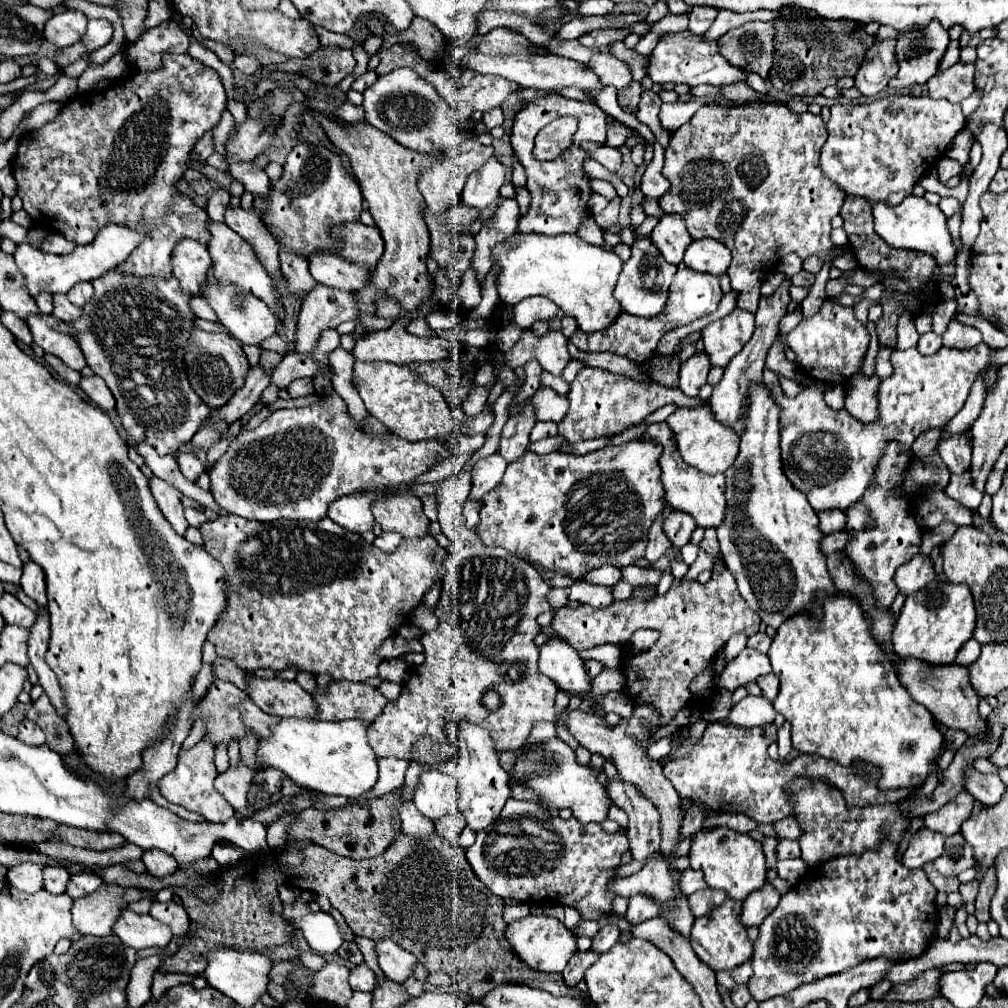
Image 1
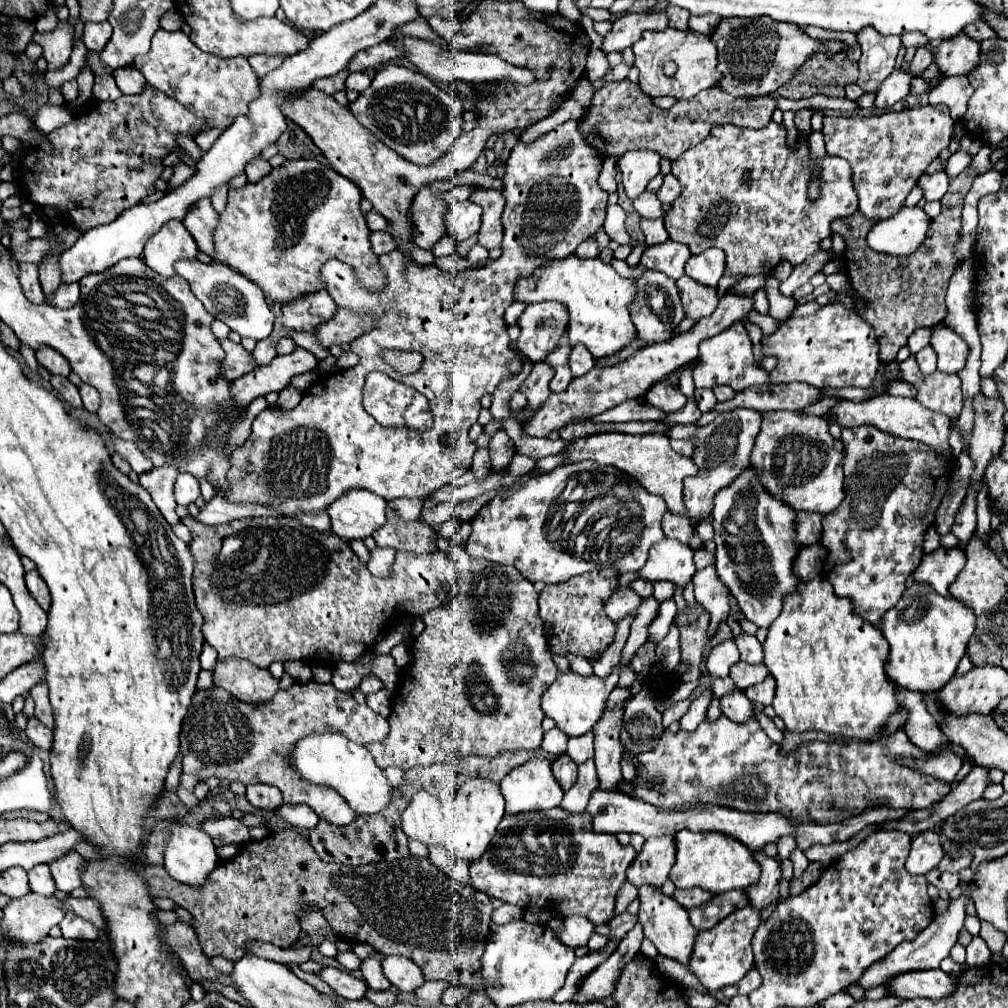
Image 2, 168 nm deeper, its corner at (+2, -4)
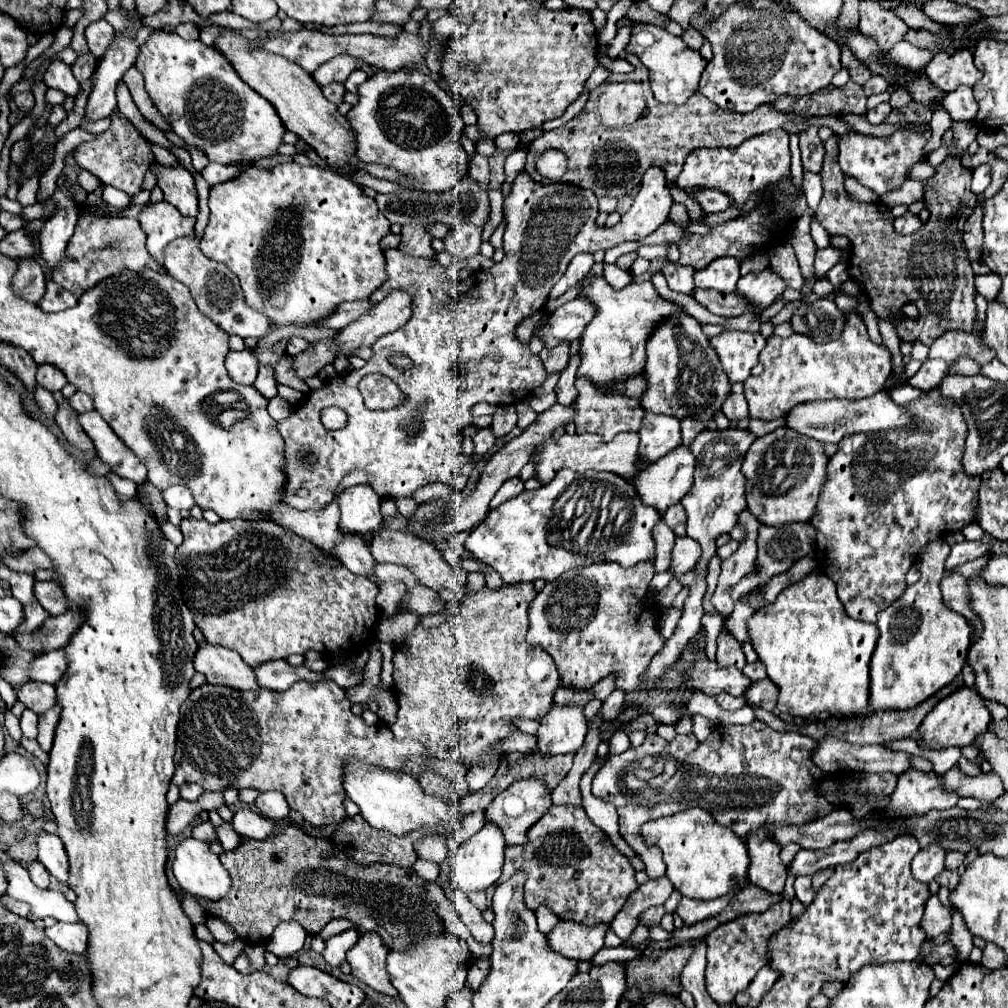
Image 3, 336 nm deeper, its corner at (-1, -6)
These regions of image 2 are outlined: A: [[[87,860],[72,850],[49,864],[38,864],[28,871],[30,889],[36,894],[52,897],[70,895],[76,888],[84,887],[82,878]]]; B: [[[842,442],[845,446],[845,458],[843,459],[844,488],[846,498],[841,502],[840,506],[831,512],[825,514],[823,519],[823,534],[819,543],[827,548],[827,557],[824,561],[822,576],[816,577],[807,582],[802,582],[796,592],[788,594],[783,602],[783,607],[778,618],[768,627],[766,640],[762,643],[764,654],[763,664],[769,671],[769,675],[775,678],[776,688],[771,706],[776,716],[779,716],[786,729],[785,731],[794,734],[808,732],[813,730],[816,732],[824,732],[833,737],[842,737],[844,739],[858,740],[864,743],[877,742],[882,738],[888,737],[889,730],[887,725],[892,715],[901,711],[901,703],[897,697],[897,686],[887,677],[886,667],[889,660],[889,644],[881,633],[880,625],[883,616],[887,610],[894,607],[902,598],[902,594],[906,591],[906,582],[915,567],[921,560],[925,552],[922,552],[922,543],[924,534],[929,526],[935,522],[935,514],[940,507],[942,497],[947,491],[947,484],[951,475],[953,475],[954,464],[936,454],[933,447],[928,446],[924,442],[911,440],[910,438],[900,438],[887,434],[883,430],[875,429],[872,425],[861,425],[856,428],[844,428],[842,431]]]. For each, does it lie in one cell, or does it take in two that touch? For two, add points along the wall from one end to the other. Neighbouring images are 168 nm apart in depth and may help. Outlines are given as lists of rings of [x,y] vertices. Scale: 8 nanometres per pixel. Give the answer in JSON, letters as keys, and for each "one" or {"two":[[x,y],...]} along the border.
{"A":{"two":[[49,865],[49,871],[58,893]]},"B":{"two":[[822,576],[837,595],[849,599],[853,609],[864,620],[879,626]]}}

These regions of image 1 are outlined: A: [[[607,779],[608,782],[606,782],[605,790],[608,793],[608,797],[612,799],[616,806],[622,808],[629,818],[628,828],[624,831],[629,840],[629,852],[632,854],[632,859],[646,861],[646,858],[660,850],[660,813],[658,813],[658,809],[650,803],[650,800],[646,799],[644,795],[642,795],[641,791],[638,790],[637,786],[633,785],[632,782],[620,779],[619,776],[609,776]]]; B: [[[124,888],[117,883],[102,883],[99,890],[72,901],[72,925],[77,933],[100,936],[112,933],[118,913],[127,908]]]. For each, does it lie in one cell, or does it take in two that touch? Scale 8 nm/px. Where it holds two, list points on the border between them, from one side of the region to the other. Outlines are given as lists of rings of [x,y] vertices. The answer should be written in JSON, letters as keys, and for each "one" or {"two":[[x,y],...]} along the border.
{"A":"one","B":"one"}

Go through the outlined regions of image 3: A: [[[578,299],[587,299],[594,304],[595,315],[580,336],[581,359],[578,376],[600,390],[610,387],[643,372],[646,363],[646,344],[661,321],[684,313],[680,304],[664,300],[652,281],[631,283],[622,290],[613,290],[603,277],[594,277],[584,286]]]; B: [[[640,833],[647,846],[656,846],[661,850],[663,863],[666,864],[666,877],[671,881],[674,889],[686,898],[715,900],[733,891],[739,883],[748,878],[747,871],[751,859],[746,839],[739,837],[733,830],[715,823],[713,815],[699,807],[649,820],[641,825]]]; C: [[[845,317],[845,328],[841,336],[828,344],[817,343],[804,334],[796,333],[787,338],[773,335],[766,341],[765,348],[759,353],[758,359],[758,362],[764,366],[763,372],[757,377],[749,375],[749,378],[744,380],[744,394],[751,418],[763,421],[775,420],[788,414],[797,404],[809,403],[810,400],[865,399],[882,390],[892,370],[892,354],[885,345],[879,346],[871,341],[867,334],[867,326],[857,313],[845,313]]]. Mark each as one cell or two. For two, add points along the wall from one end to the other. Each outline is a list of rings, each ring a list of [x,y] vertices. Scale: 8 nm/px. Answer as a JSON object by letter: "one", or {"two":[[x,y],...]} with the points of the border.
{"A":"one","B":"one","C":"one"}

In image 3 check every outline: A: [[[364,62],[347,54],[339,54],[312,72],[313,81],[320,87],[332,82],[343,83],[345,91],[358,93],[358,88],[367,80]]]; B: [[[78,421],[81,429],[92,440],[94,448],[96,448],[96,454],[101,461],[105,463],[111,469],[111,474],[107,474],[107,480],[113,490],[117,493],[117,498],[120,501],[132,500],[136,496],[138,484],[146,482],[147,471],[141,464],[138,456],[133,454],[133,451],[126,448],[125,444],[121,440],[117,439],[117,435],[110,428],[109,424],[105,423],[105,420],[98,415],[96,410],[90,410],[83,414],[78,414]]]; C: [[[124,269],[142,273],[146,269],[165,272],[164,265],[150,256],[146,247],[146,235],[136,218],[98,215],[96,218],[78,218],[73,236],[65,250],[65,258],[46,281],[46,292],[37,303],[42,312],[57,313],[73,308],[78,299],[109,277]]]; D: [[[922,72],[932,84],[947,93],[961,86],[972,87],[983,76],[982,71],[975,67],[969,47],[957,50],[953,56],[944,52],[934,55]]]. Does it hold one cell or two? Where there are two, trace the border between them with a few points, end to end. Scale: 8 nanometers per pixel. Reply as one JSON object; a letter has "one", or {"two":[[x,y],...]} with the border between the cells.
{"A":{"two":[[362,68],[355,69],[341,82]]},"B":{"two":[[111,473],[114,472],[120,476],[132,479],[137,484]]},"C":{"two":[[49,280],[72,292],[78,298]]},"D":"one"}

